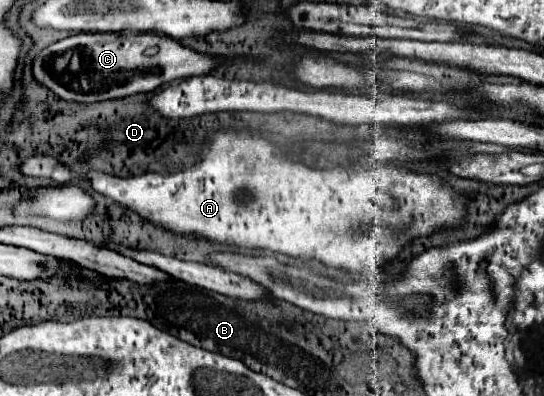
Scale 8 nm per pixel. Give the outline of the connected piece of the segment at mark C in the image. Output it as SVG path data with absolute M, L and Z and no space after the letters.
M73 34L47 48L43 48L33 64L33 78L55 92L63 100L73 102L103 102L127 98L139 92L153 92L155 88L173 80L207 74L215 60L197 54L177 40L159 34Z

